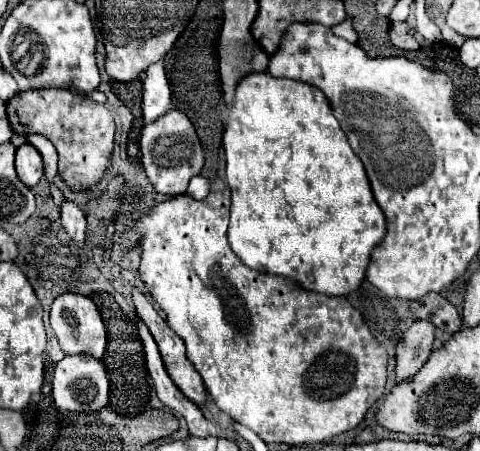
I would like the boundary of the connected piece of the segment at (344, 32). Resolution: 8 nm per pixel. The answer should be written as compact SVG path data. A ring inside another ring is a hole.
M346 18L344 20L344 26L334 26L332 28L334 30L334 34L336 36L340 36L340 38L346 38L348 42L356 42L356 32L354 32L354 28L352 28L352 20L350 18Z

